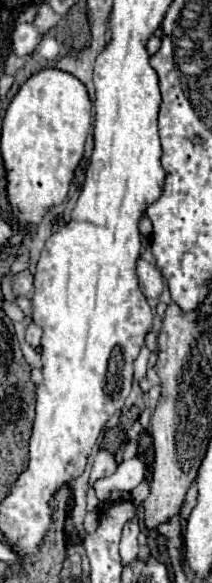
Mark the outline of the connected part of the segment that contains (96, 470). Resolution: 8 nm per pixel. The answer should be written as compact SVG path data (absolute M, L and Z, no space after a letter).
M101 449L95 457L95 463L93 463L93 471L89 475L89 485L93 485L93 481L101 479L101 477L107 477L107 475L113 475L117 471L117 461L115 461L115 455L107 449Z

